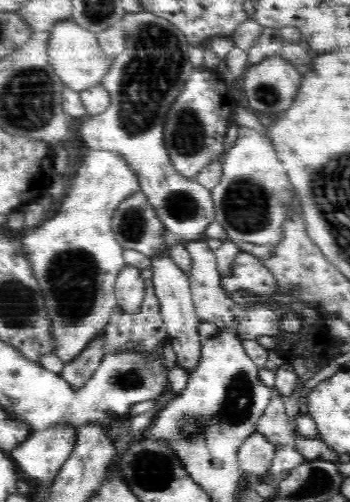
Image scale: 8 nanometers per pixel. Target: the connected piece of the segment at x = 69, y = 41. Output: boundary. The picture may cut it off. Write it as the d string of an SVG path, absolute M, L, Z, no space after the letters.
M59 21L54 24L51 31L52 38L49 40L48 61L64 84L64 88L79 95L83 91L101 84L103 78L109 74L111 66L115 64L116 57L105 53L99 37L77 26L75 22Z

